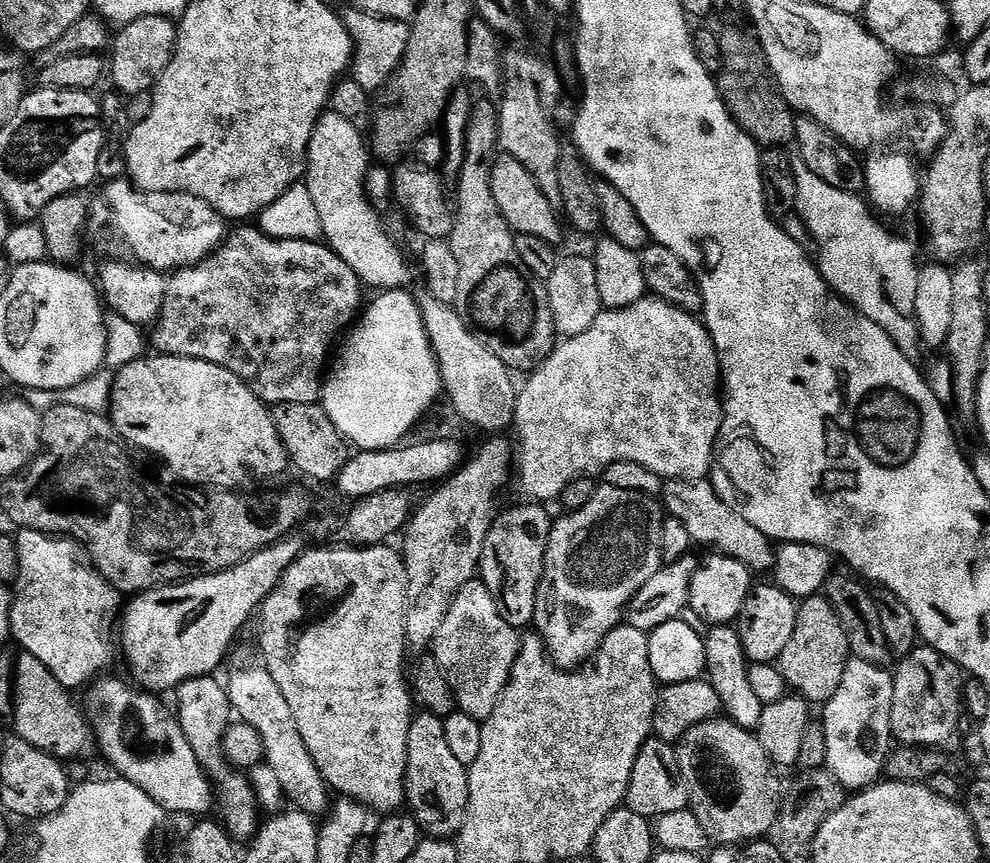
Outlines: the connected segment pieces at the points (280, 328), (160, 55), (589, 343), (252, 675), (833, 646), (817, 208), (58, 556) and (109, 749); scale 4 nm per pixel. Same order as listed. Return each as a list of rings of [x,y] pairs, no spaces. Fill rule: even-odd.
[[[248,226],[233,227],[236,229],[233,232],[231,229],[225,235],[223,244],[202,262],[191,264],[189,268],[177,268],[167,277],[166,298],[162,302],[160,317],[150,328],[151,347],[153,344],[156,347],[153,349],[165,356],[185,356],[202,362],[214,362],[218,366],[222,366],[226,370],[238,374],[238,378],[242,378],[242,382],[246,382],[254,390],[254,394],[269,406],[293,404],[294,402],[317,403],[322,396],[322,377],[325,375],[326,365],[330,360],[328,351],[331,350],[336,335],[340,331],[343,333],[357,319],[362,308],[362,303],[360,304],[362,285],[358,274],[354,274],[354,270],[350,270],[350,266],[346,266],[346,262],[342,262],[342,258],[338,258],[338,254],[332,251],[327,243],[314,240],[275,240],[267,236],[265,232],[261,232],[259,227],[244,227]]]
[[[143,16],[134,22],[123,25],[120,32],[115,33],[110,44],[112,64],[110,60],[110,80],[116,83],[120,92],[128,96],[140,96],[151,93],[155,89],[160,75],[170,66],[172,55],[176,49],[176,33],[178,24],[175,19],[167,16]]]
[[[645,298],[625,308],[601,311],[600,316],[594,318],[594,326],[590,326],[590,330],[561,339],[539,368],[525,379],[529,380],[519,385],[516,393],[516,409],[510,428],[516,431],[514,480],[516,476],[516,484],[524,498],[532,502],[556,500],[563,494],[564,487],[574,483],[579,476],[599,477],[610,466],[614,466],[614,462],[638,462],[638,466],[646,466],[646,470],[660,477],[661,481],[705,479],[712,471],[712,462],[718,451],[716,440],[720,437],[720,427],[724,421],[724,406],[717,385],[716,388],[712,385],[713,365],[700,364],[700,336],[702,340],[702,324],[693,313],[678,310],[664,300]]]
[[[256,662],[249,668],[234,669],[232,677],[226,680],[226,689],[231,711],[237,717],[240,715],[260,735],[260,744],[264,747],[263,759],[274,770],[274,774],[278,774],[285,797],[289,801],[292,799],[299,811],[307,812],[313,818],[323,817],[330,808],[330,789],[324,783],[314,758],[310,758],[310,750],[306,750],[302,734],[298,734],[294,714],[290,714],[290,706],[282,690],[278,690],[278,682],[274,682],[263,663]]]
[[[817,594],[809,596],[796,609],[796,621],[794,622],[794,634],[790,638],[790,643],[786,645],[786,650],[782,650],[778,667],[785,685],[793,693],[799,694],[812,706],[823,706],[830,698],[834,698],[834,690],[842,682],[842,670],[846,670],[850,653],[848,651],[848,639],[846,630],[842,630],[842,622],[838,614],[832,609],[832,603],[825,600],[823,595]]]
[[[815,178],[805,181],[796,189],[798,215],[808,227],[811,239],[816,239],[815,255],[822,278],[836,295],[870,318],[870,322],[878,322],[906,358],[919,361],[922,345],[914,297],[918,295],[921,265],[916,264],[915,246],[887,232],[857,193],[834,190]]]
[[[21,528],[15,533],[16,545],[18,546],[18,566],[20,572],[16,576],[14,585],[14,595],[12,597],[12,612],[10,615],[10,636],[19,647],[25,648],[30,654],[34,654],[34,658],[38,658],[38,662],[42,662],[42,666],[46,666],[46,670],[50,670],[50,674],[54,674],[54,678],[58,678],[58,682],[62,682],[62,686],[69,690],[83,689],[85,686],[91,685],[115,660],[118,660],[118,644],[114,639],[114,629],[118,624],[118,617],[122,612],[122,596],[117,592],[109,580],[102,578],[100,571],[92,565],[88,559],[88,553],[84,551],[84,545],[77,544],[74,540],[67,538],[57,538],[48,536],[45,532],[38,530],[30,530],[29,528]]]
[[[108,678],[97,679],[87,689],[86,708],[92,715],[90,727],[95,743],[100,743],[100,752],[105,762],[116,771],[113,773],[146,790],[146,794],[150,794],[165,813],[181,812],[193,818],[207,817],[208,811],[217,807],[218,796],[208,773],[194,756],[177,717],[169,709],[168,713],[156,701],[159,699],[155,695],[131,683],[104,679]]]

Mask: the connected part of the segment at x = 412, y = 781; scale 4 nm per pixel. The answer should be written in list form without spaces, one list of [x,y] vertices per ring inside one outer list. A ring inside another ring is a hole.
[[[423,710],[417,711],[412,717],[410,734],[408,735],[408,761],[404,775],[404,798],[410,814],[416,819],[421,833],[428,838],[452,838],[459,833],[464,825],[466,810],[470,802],[470,782],[468,768],[458,758],[446,743],[444,737],[444,722],[441,717]]]

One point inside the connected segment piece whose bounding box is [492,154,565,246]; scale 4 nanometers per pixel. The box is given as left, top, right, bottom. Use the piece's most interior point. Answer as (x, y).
(528, 210)

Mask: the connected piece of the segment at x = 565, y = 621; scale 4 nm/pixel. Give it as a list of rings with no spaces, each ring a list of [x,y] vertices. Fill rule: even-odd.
[[[600,486],[577,512],[553,523],[544,555],[544,573],[536,591],[534,628],[558,667],[579,669],[585,662],[591,661],[606,634],[620,627],[629,601],[662,566],[664,519],[661,505],[653,497]]]

